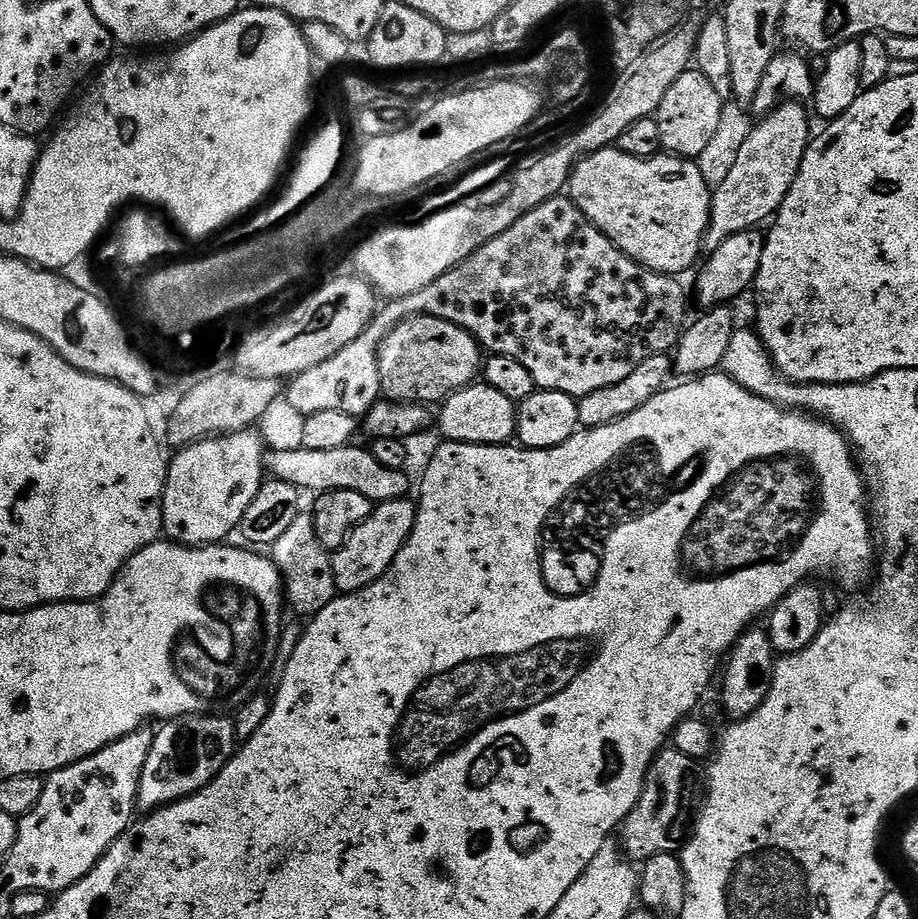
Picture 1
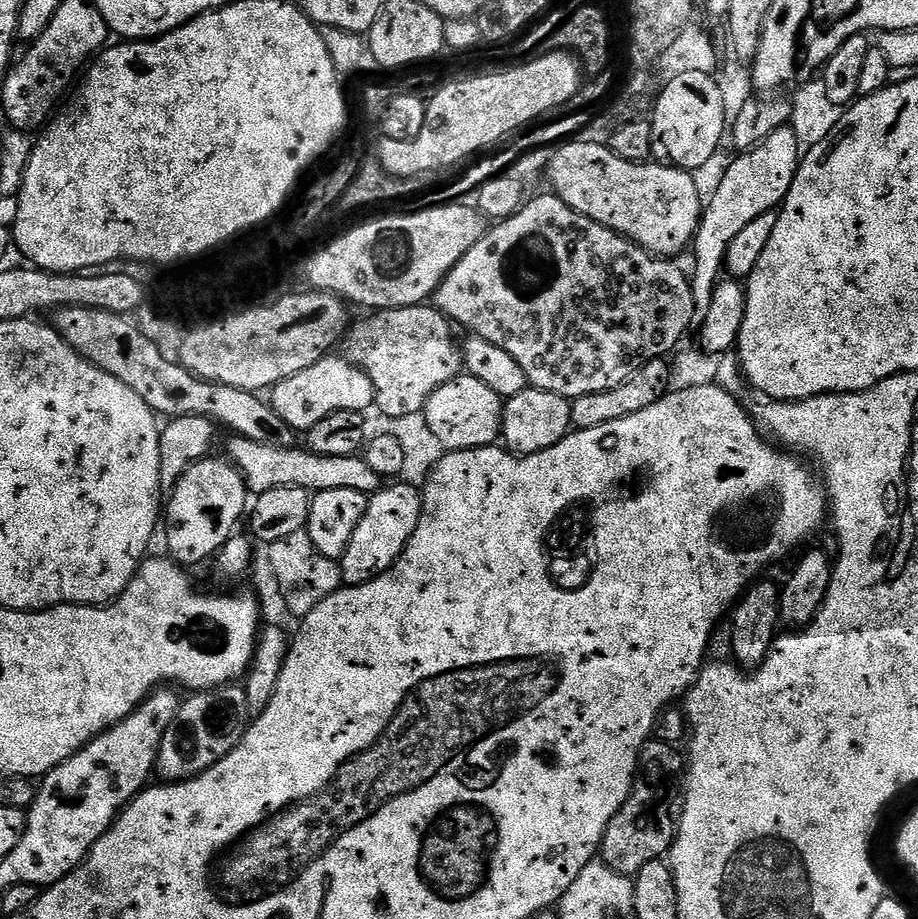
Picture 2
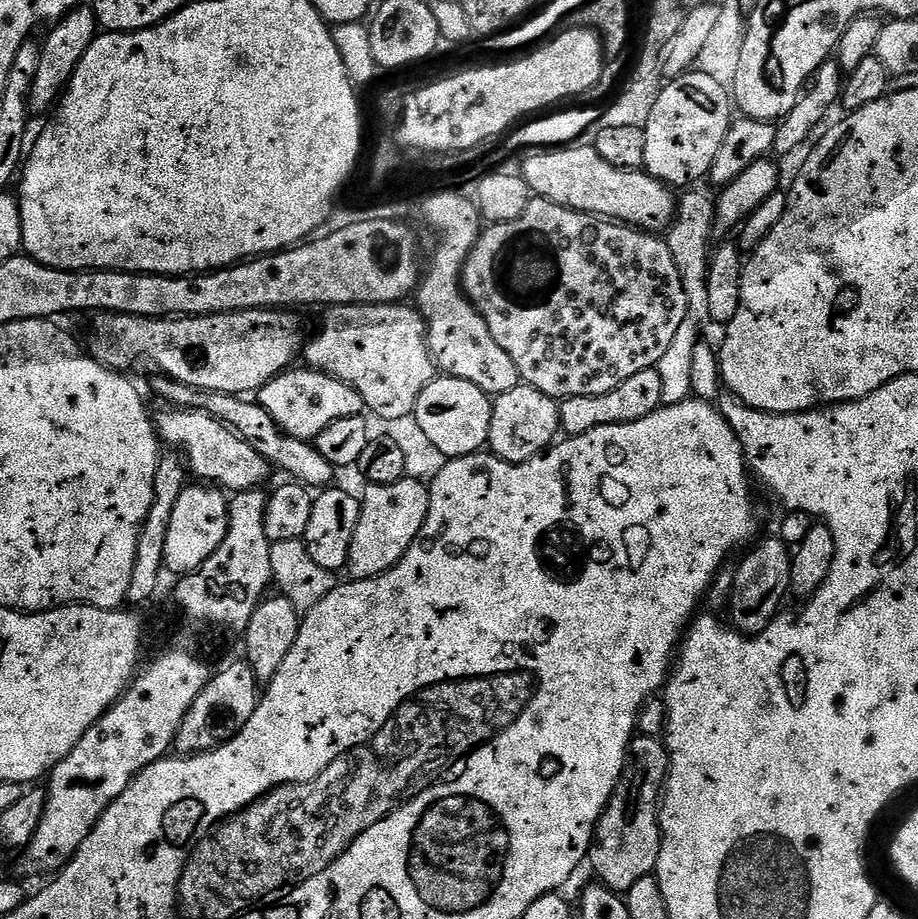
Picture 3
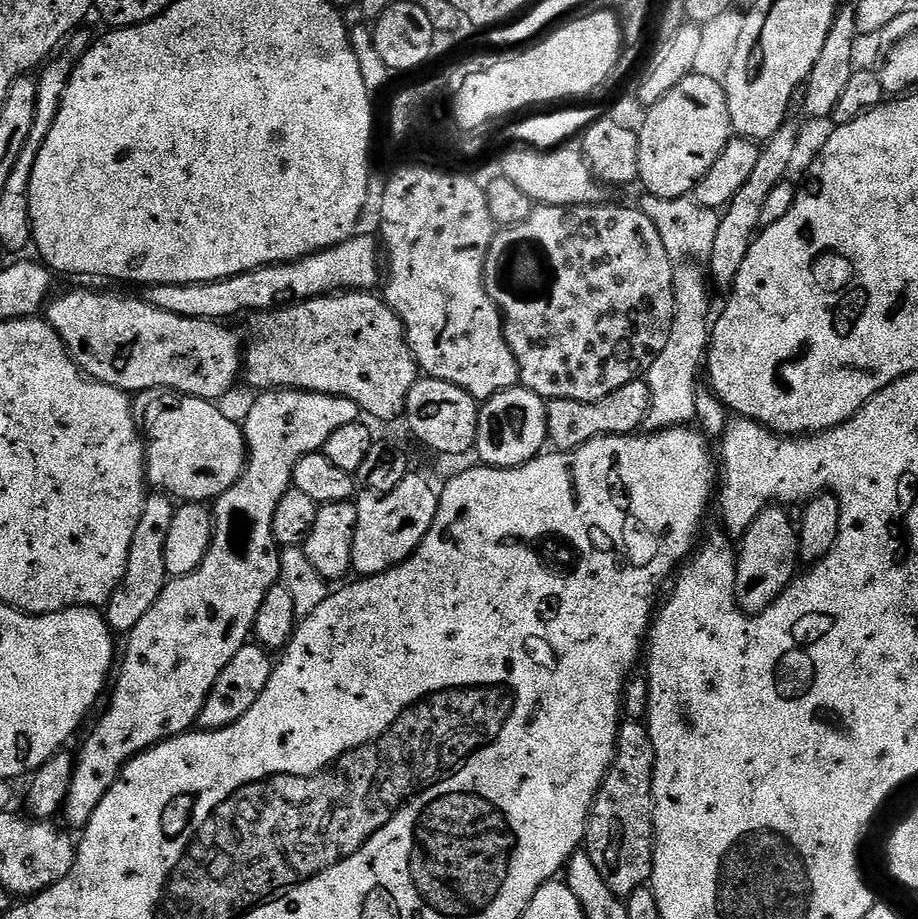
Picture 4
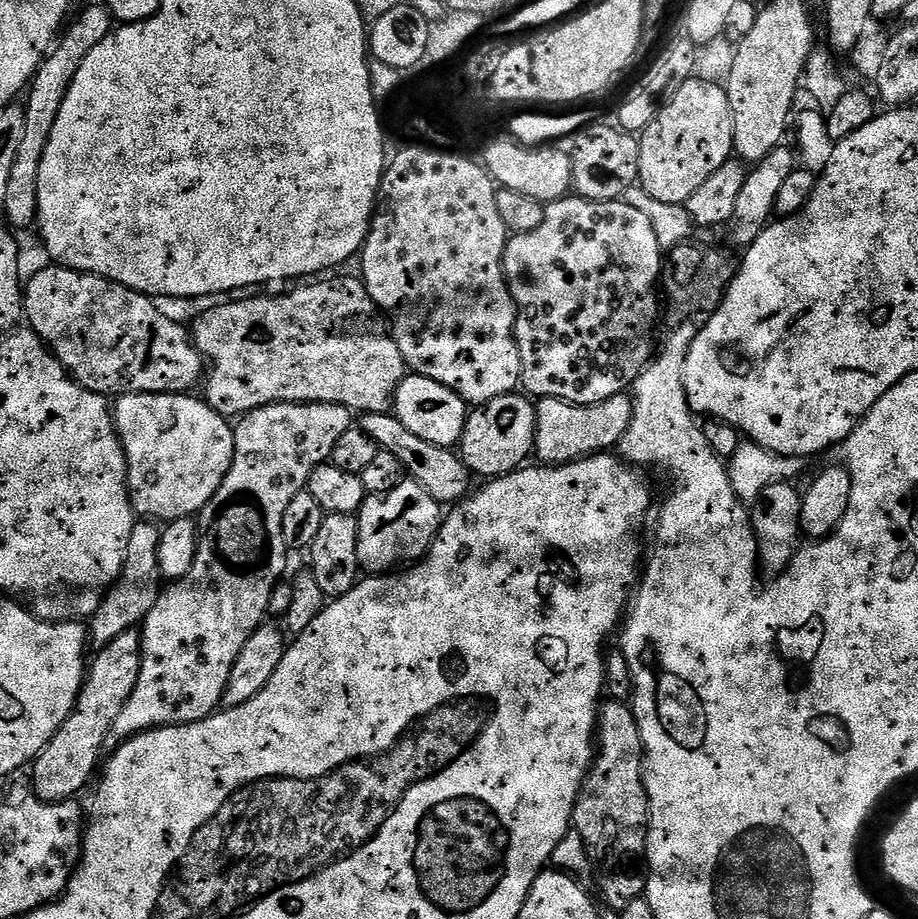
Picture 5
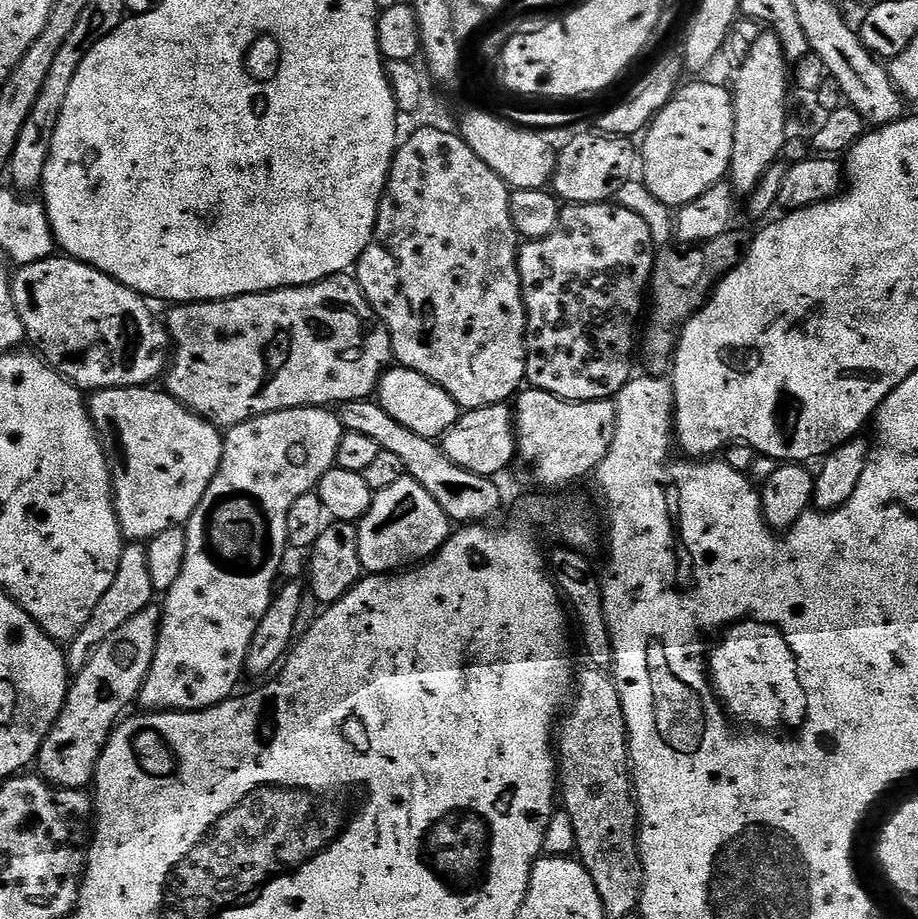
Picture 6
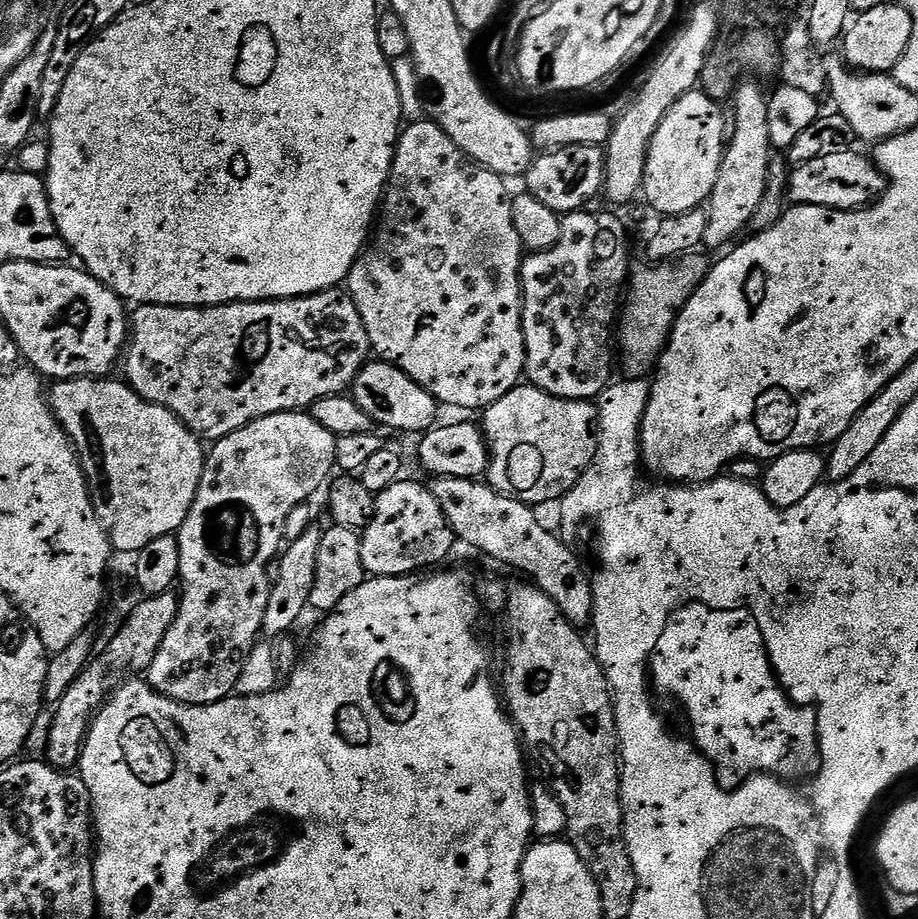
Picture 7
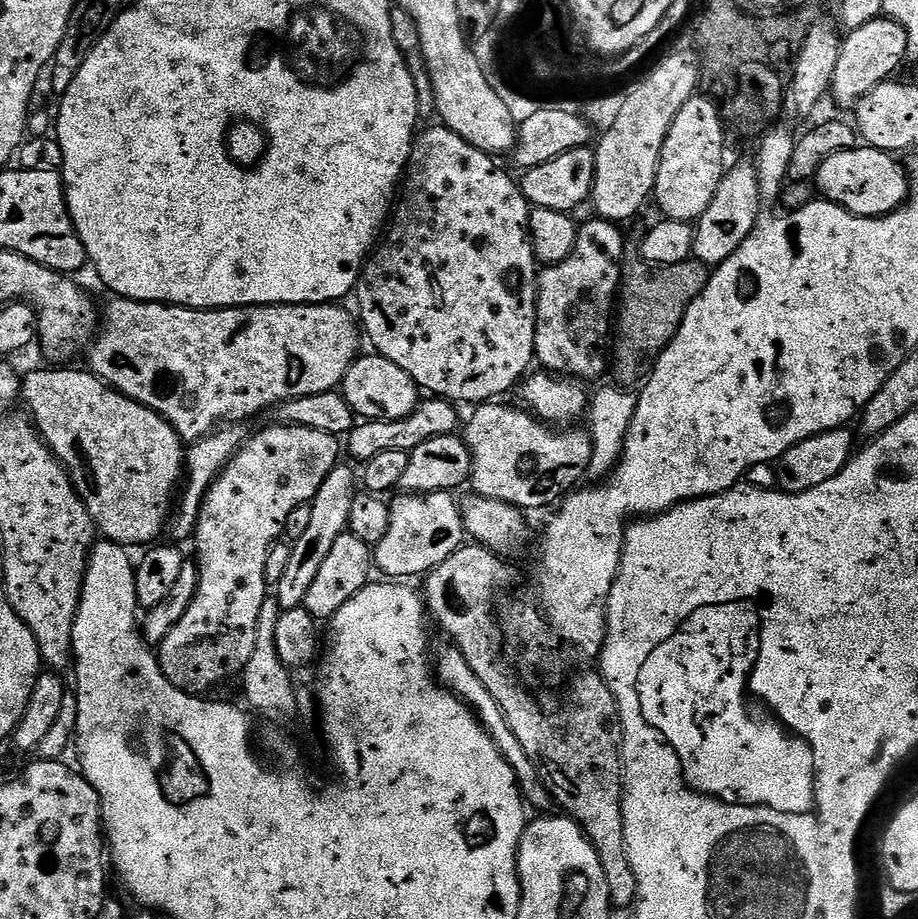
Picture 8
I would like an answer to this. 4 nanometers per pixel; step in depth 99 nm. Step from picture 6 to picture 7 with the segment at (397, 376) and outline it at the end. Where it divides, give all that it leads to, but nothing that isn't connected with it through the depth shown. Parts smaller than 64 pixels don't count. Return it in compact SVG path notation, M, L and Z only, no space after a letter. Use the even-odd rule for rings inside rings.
M383 362L365 364L351 386L350 395L358 402L358 406L362 406L362 410L366 410L366 414L376 426L385 424L386 427L397 428L400 432L423 434L437 423L438 401L393 364Z

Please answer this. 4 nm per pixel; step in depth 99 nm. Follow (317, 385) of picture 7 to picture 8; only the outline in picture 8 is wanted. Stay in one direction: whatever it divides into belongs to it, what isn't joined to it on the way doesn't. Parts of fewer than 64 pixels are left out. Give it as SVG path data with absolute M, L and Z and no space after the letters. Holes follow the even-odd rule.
M119 298L109 299L109 304L102 308L102 323L99 325L98 331L95 333L94 339L87 349L86 357L88 356L87 367L90 369L93 376L98 377L99 380L103 380L109 388L115 388L117 392L120 392L124 396L130 397L134 402L138 402L142 406L146 406L150 410L154 410L164 419L171 428L180 435L180 439L185 442L195 442L202 439L203 436L207 436L209 432L221 427L221 426L236 426L241 422L240 420L248 420L251 416L256 416L259 412L264 412L275 409L277 406L284 403L285 400L293 400L294 398L302 398L303 396L309 396L310 394L322 394L323 392L330 392L339 389L344 382L344 375L350 370L350 366L361 355L362 349L360 349L360 340L362 344L362 332L358 327L358 320L355 315L352 316L346 309L340 308L339 303L333 302L330 304L265 304L263 306L253 306L251 308L217 308L215 310L201 310L199 308L178 308L171 304L142 304L138 300L122 300Z

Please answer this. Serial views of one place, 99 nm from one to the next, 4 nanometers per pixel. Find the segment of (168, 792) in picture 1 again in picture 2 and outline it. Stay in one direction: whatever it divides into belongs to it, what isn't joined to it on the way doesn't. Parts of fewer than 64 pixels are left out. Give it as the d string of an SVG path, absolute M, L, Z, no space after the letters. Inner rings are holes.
M239 683L213 688L210 692L197 692L187 698L189 700L185 699L174 714L156 755L154 772L164 782L192 780L210 770L210 766L226 758L226 754L240 745L250 720L246 694Z

